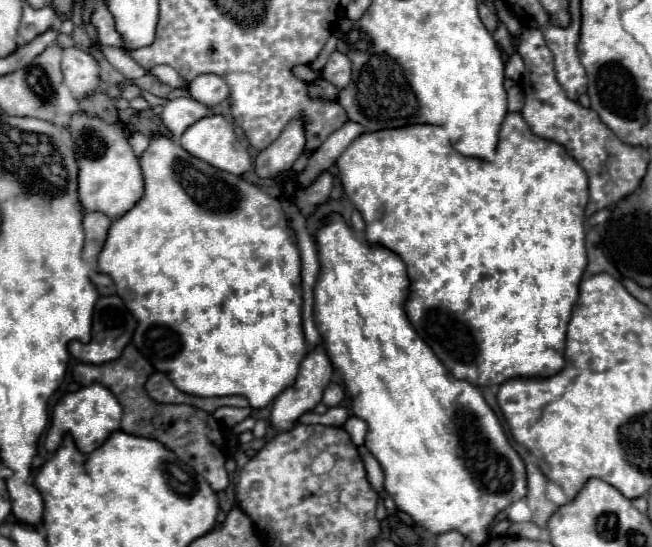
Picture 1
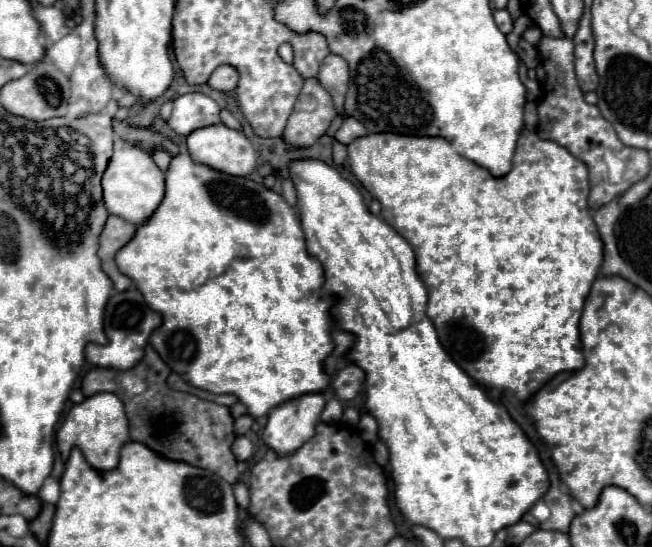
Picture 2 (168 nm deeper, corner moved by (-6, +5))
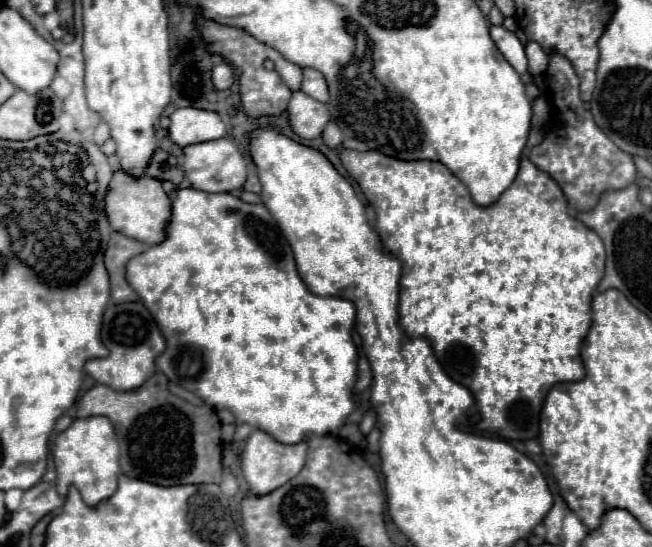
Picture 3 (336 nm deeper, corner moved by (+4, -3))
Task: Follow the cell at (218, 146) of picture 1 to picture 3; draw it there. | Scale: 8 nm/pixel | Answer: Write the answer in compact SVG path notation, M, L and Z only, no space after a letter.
M218 138L212 142L192 144L184 148L184 172L196 190L202 192L234 192L246 182L246 156L238 150L230 138Z

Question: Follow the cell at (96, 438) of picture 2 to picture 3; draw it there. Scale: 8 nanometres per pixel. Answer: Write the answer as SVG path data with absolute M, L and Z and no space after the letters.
M106 416L78 418L70 424L68 430L56 436L54 442L54 464L56 464L56 488L58 494L66 498L68 488L76 486L82 494L82 500L88 506L98 506L102 500L108 500L118 488L120 464L118 464L118 442L114 426Z

